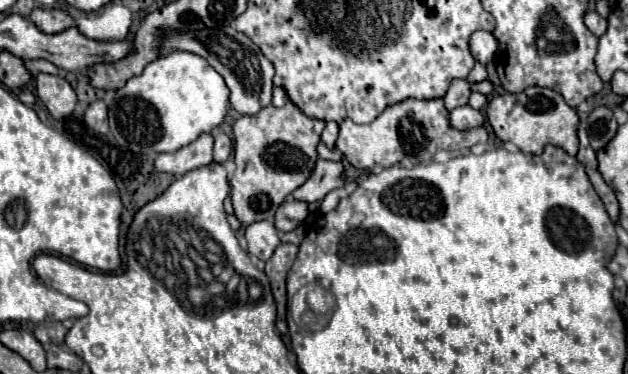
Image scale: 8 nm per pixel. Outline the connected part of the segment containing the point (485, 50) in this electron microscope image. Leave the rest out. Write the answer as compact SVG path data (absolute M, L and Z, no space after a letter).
M478 30L478 32L472 34L470 52L472 52L474 60L478 60L480 64L488 64L488 62L492 62L496 50L498 50L498 42L490 32Z

